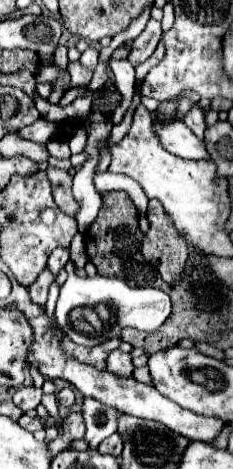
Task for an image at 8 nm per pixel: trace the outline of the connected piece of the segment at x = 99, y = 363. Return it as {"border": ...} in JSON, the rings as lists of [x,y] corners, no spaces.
{"border":[[[64,337],[64,351],[70,355],[70,357],[76,357],[80,363],[88,363],[88,365],[94,365],[96,369],[104,369],[106,367],[106,359],[108,355],[120,347],[122,339],[112,339],[112,341],[106,341],[98,347],[84,347],[84,345],[76,345],[72,343],[68,337]]]}

